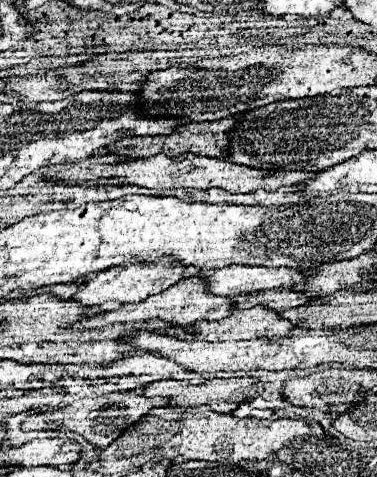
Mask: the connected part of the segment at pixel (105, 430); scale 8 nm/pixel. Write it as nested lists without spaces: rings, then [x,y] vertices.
[[[136,390],[128,392],[110,392],[98,398],[82,398],[72,402],[70,406],[62,410],[48,410],[48,412],[36,412],[28,416],[28,430],[70,430],[78,432],[86,440],[90,440],[98,448],[110,446],[126,428],[136,424],[140,416],[148,414],[156,406],[168,406],[170,398],[148,398],[138,394]]]

